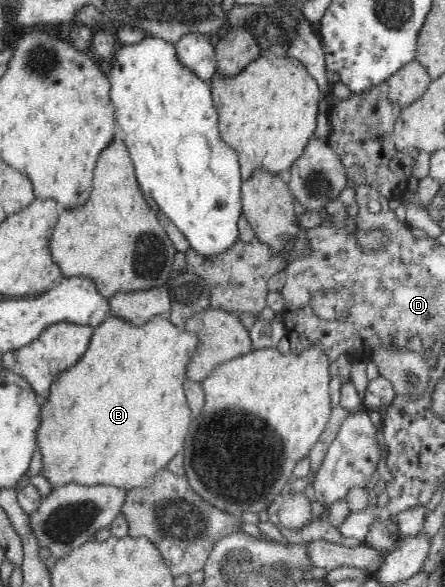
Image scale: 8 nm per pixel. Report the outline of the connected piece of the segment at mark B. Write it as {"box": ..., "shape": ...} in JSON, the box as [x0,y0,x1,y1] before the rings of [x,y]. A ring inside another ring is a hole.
{"box":[36,316,198,489],"shape":[[[110,316],[102,324],[93,328],[89,347],[80,361],[65,369],[63,373],[57,376],[53,381],[46,402],[40,410],[40,423],[36,429],[36,446],[39,447],[39,453],[42,455],[43,467],[40,473],[45,476],[53,489],[67,485],[69,483],[77,483],[77,485],[112,485],[117,489],[139,489],[145,485],[151,485],[153,477],[159,471],[164,471],[168,463],[179,453],[184,450],[185,436],[190,428],[191,410],[189,409],[187,398],[184,392],[184,383],[187,379],[186,371],[189,361],[194,357],[198,346],[198,337],[196,332],[187,329],[179,329],[173,325],[167,317],[156,316],[149,321],[145,321],[143,325],[133,325],[120,317]]]}

